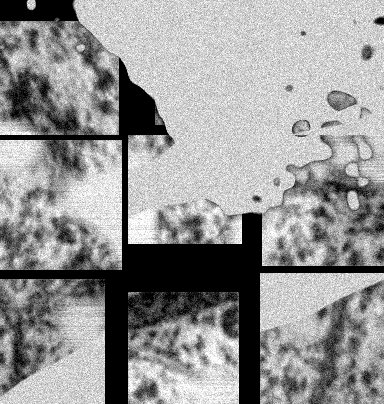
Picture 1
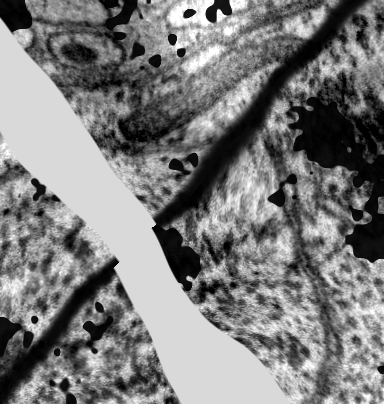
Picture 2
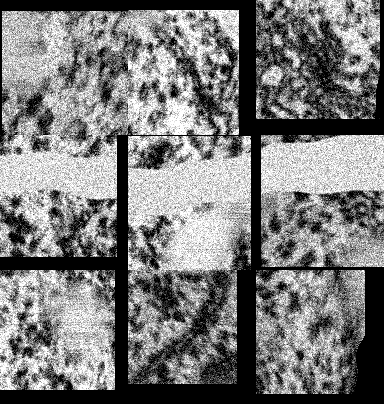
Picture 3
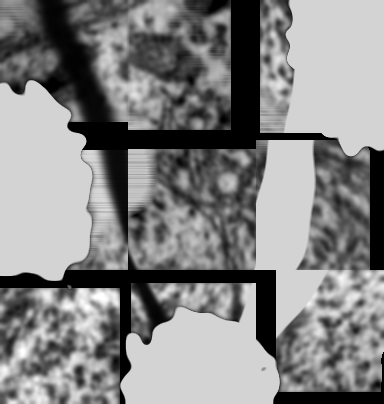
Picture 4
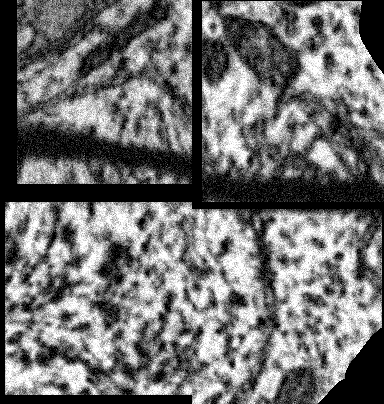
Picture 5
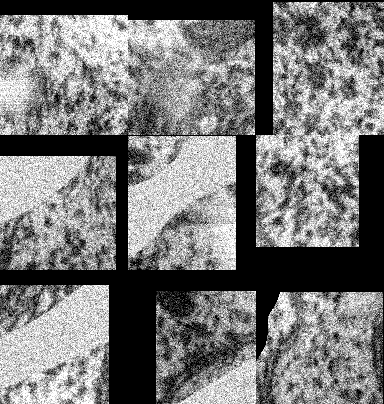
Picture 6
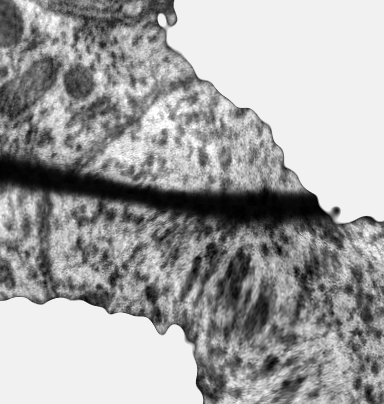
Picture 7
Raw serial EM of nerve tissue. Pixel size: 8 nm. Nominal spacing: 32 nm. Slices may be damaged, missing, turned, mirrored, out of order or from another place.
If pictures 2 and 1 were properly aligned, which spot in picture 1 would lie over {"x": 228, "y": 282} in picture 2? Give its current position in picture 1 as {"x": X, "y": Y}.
{"x": 104, "y": 250}

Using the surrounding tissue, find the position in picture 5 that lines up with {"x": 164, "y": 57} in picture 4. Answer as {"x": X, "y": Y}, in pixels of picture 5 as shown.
{"x": 260, "y": 46}

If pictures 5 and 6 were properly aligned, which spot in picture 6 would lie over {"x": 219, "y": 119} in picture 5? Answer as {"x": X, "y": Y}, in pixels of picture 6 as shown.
{"x": 170, "y": 337}

